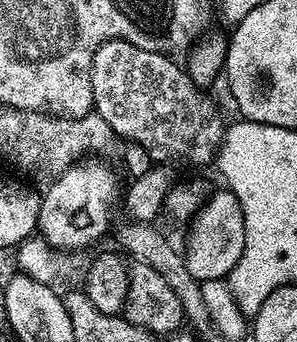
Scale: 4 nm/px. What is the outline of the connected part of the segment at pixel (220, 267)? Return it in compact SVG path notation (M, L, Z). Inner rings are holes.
M221 188L214 191L200 211L190 221L189 234L187 236L187 246L183 248L186 269L193 278L205 281L213 281L228 277L242 258L245 248L245 222L244 212L241 210L241 204L237 201L237 196L228 188Z

